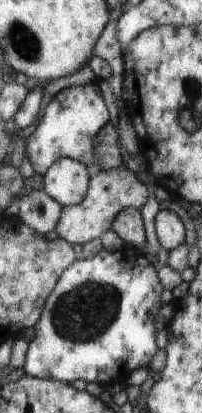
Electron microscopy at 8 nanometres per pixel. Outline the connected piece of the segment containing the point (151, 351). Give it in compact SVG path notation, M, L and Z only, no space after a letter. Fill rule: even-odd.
M132 246L115 252L103 248L91 259L78 259L60 277L59 284L47 298L42 317L34 326L36 336L29 343L23 366L26 374L67 382L69 385L82 378L86 382L96 382L104 386L120 378L127 380L130 372L138 368L149 368L151 360L158 352L154 320L162 306L162 285L162 280L156 276L154 265Z

